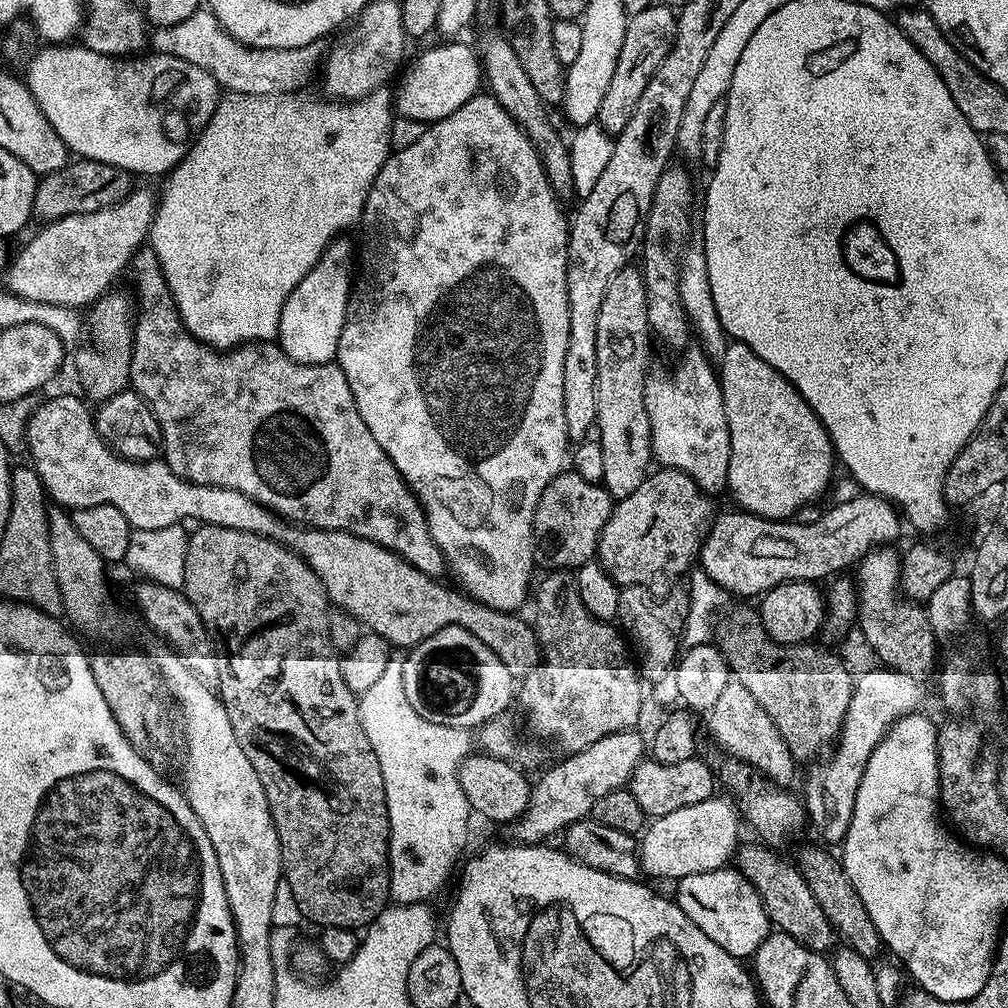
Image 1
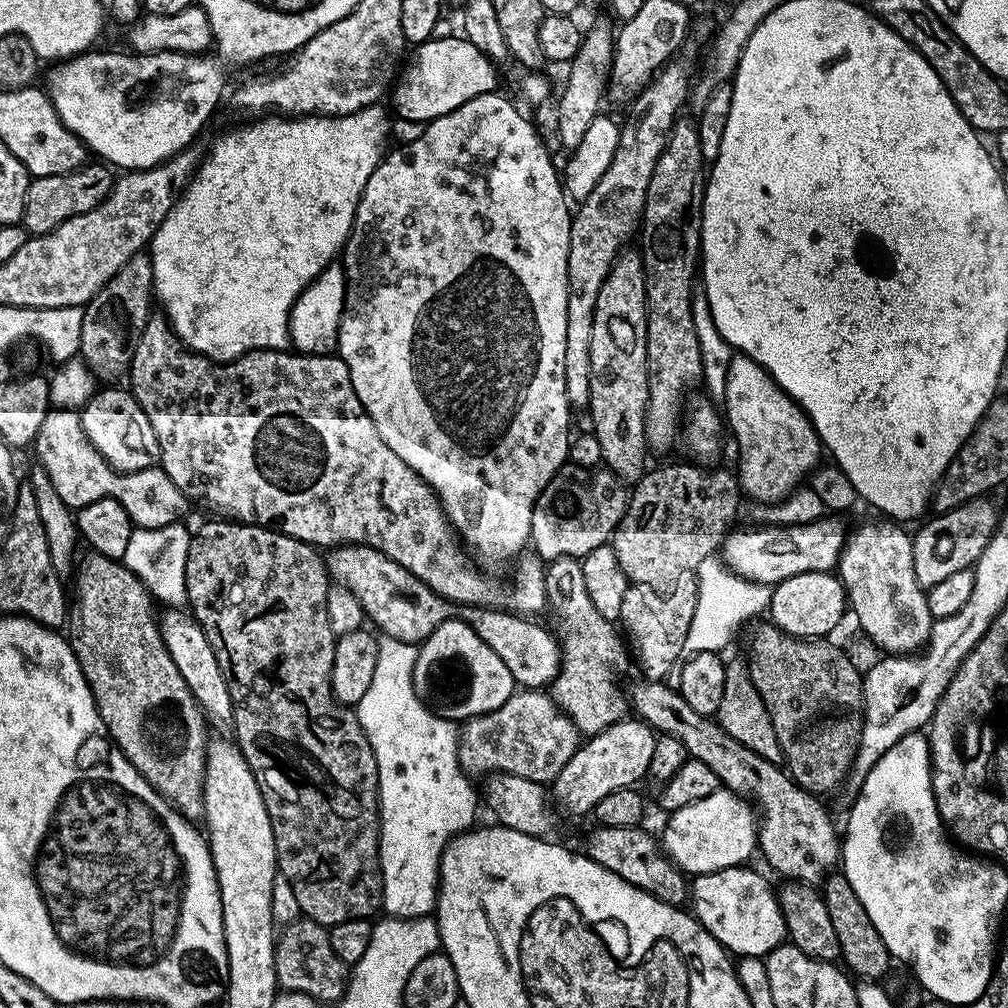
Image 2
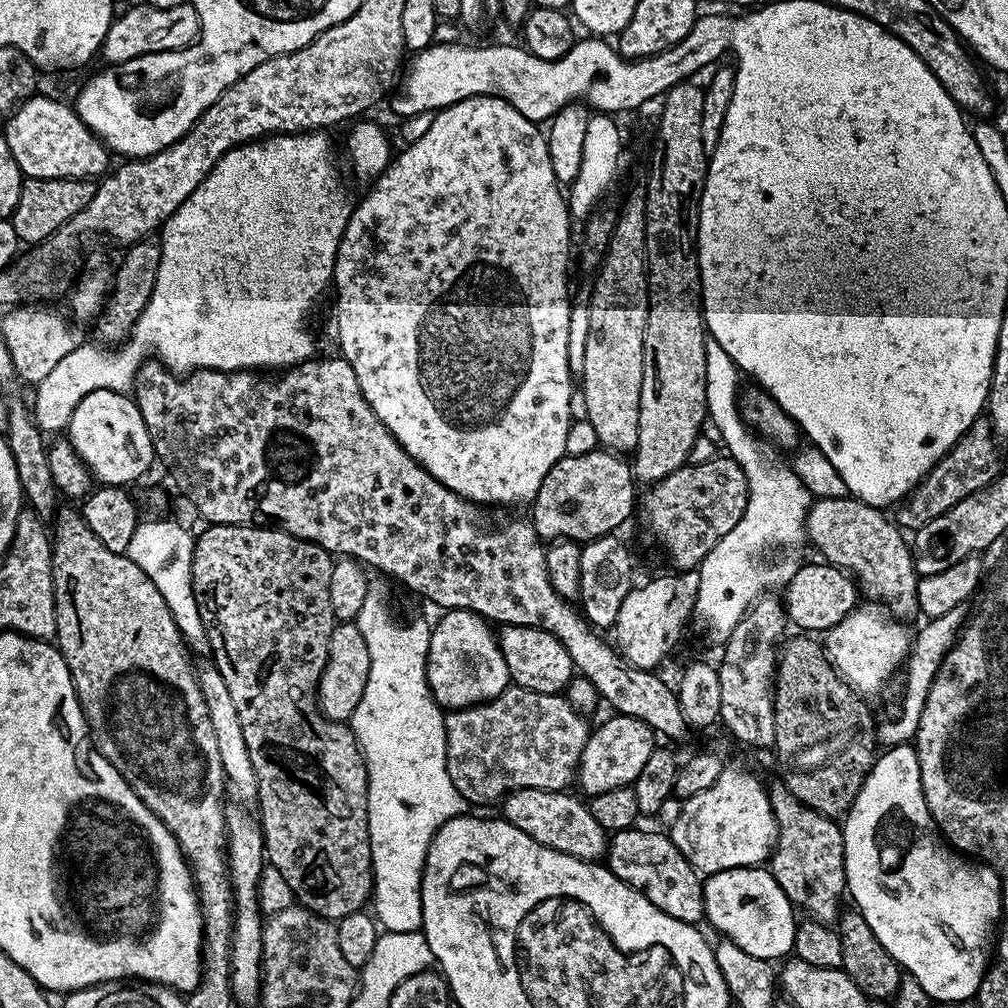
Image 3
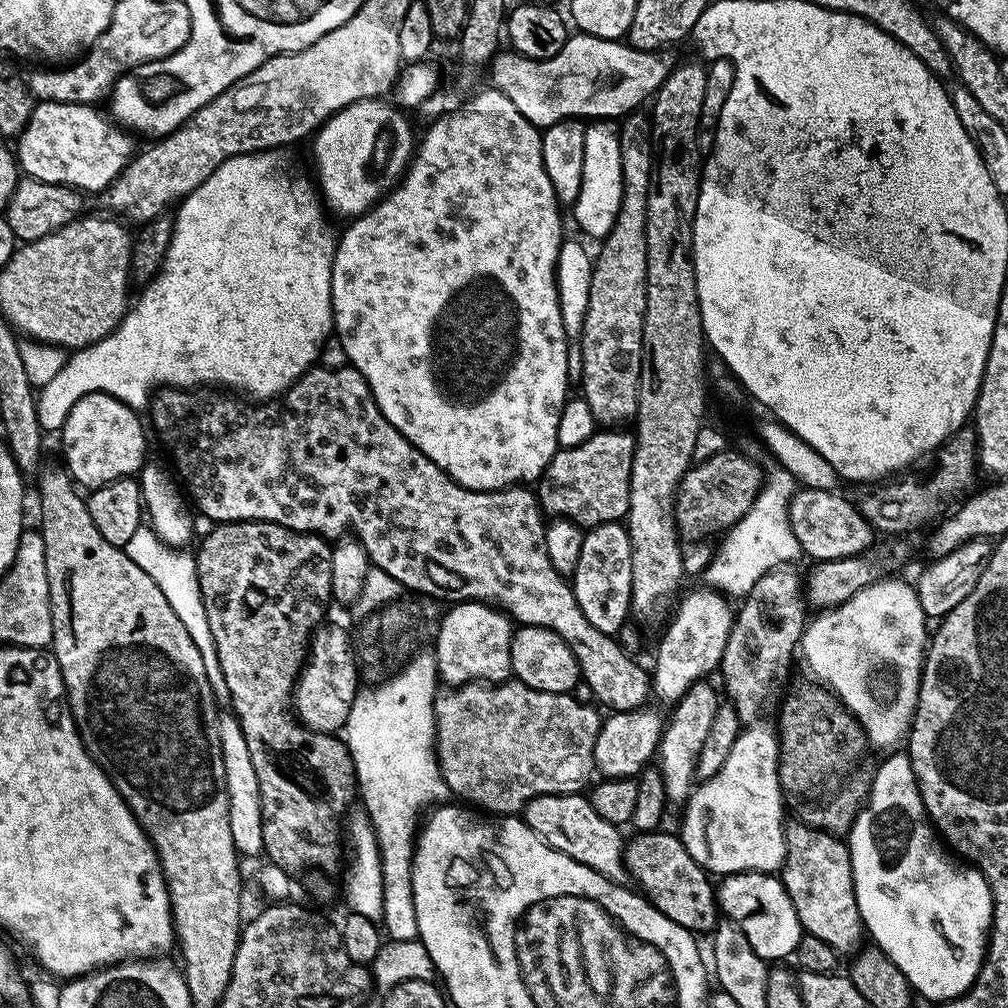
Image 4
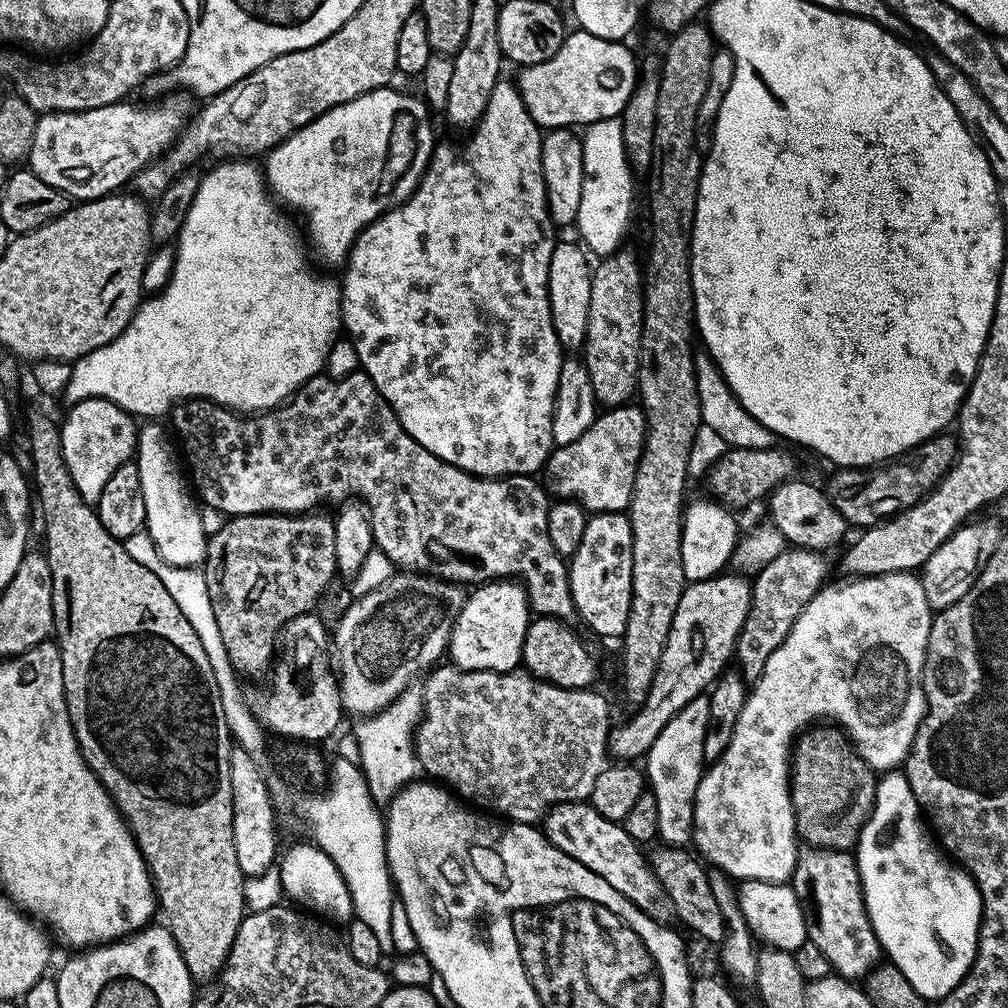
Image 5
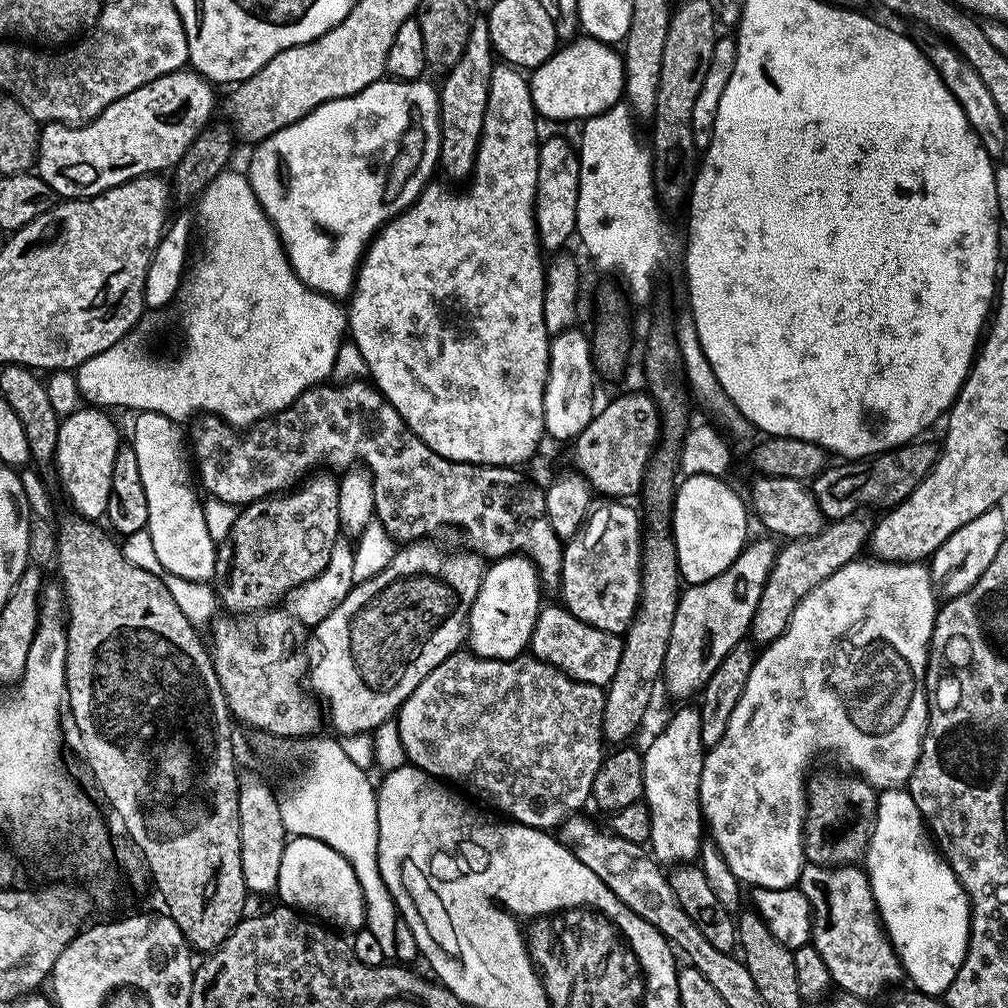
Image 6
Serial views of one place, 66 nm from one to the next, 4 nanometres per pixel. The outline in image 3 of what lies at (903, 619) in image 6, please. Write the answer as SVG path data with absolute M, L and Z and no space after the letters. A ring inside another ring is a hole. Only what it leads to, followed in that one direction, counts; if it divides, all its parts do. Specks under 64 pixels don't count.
M868 602L863 606L852 609L848 616L842 618L840 622L833 625L827 632L823 633L822 640L825 645L832 644L830 648L830 663L840 677L851 686L852 690L860 695L861 698L876 696L888 684L888 679L892 675L901 671L906 657L910 651L910 636L904 633L904 628L899 619L893 618L879 603ZM725 767L723 774L710 786L710 790L702 790L702 794L694 794L683 801L684 809L680 817L672 824L670 835L674 846L682 850L682 854L701 874L711 874L730 870L731 868L750 868L760 866L769 859L776 847L776 819L770 806L768 788L756 776L743 772L740 768Z

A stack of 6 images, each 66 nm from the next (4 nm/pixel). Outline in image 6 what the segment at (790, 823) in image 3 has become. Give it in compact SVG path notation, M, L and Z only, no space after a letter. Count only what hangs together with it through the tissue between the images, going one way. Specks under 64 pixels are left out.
M805 863L800 871L798 881L800 893L808 899L812 907L812 947L818 950L822 962L826 962L826 970L832 975L832 984L841 993L857 996L859 1000L875 1001L875 996L884 992L887 984L896 984L902 980L902 969L898 954L892 948L888 933L880 920L880 910L868 881L867 871L860 866L841 866L824 868L820 864Z

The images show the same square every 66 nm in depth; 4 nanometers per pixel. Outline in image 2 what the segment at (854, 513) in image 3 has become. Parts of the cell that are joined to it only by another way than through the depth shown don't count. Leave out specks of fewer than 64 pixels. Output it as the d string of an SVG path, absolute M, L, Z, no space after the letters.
M884 522L888 524L864 524L861 528L851 529L850 535L844 541L844 549L840 555L838 575L844 583L846 604L856 615L860 628L881 648L881 653L893 656L907 656L916 654L927 645L934 617L925 589L920 587L914 578L914 550L912 549L912 536L904 533L899 523Z

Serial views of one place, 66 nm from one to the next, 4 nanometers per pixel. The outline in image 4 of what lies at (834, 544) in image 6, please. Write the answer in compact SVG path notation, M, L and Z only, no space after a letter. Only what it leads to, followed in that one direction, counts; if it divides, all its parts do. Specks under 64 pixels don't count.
M783 566L770 569L768 573L762 574L755 582L748 594L743 597L744 605L735 613L732 629L726 638L726 650L720 659L718 669L719 675L724 675L723 691L728 691L727 699L734 706L738 718L742 722L752 722L761 715L760 707L772 688L772 679L776 676L780 664L784 663L797 651L800 642L800 633L806 623L804 616L805 601L802 599L802 576L794 570L795 567Z

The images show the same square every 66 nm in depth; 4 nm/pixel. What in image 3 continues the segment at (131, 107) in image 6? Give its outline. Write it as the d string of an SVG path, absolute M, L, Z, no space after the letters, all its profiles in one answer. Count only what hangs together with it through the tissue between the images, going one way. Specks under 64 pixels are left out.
M37 94L11 113L9 120L12 121L2 128L2 135L10 146L12 160L25 177L33 180L86 180L103 177L109 171L109 149L84 125L71 103L63 104L60 100Z

